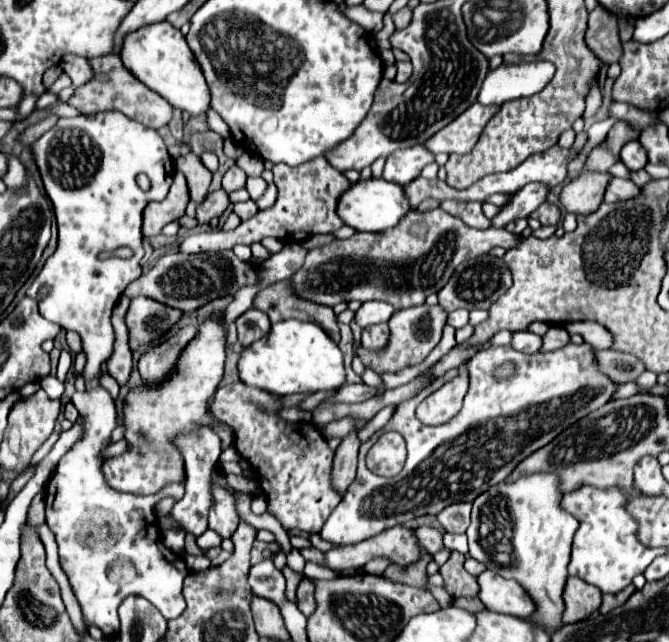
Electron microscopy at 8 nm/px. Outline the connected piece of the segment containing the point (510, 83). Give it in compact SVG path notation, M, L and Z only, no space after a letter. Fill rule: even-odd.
M546 61L536 63L522 63L522 65L500 65L498 69L490 71L482 83L476 103L482 107L500 105L508 99L516 97L530 97L552 79L554 65Z

